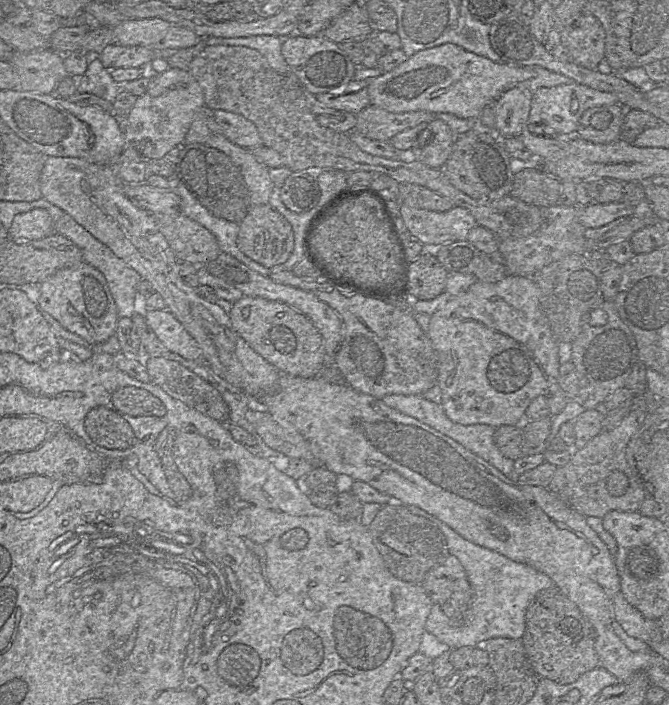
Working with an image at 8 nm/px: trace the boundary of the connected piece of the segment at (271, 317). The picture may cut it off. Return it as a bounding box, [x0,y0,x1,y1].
[228,296,327,378]

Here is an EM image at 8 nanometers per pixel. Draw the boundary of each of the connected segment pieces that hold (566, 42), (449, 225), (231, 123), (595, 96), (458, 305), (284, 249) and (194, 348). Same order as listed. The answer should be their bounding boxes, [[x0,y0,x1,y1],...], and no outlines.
[[559,12,605,69],[399,203,478,246],[213,110,262,149],[528,83,619,136],[427,275,560,428],[237,204,293,268],[143,311,203,360]]

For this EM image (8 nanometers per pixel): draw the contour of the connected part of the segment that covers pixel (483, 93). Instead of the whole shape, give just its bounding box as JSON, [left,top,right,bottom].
[368,43,542,118]

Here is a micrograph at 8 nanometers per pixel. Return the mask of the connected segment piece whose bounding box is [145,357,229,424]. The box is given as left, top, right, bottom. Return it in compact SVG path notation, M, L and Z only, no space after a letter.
M163 357L146 358L145 366L153 384L159 386L169 396L222 424L229 424L229 407L219 391L209 382L178 362Z

